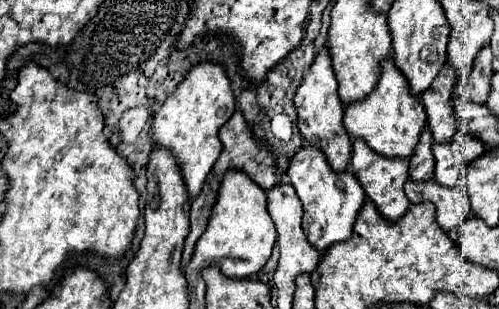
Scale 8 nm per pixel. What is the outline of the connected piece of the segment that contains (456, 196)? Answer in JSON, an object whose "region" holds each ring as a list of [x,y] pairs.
{"region":[[[407,182],[405,184],[405,196],[411,204],[419,202],[431,202],[435,206],[435,218],[439,228],[445,234],[451,234],[451,230],[457,230],[461,222],[471,212],[469,206],[469,194],[465,182],[461,182],[457,188],[445,188],[437,182]]]}

